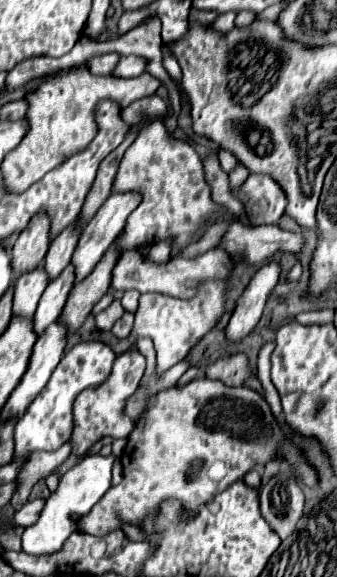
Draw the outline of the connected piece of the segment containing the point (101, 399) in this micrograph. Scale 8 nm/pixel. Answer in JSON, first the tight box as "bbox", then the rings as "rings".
{"bbox":[58,348,146,476],"rings":[[[130,348],[124,354],[116,356],[114,366],[110,376],[96,388],[86,388],[84,392],[80,392],[74,400],[74,430],[72,430],[72,438],[70,438],[70,446],[72,452],[70,456],[58,466],[58,476],[64,476],[70,468],[74,468],[78,464],[78,460],[86,454],[86,450],[90,450],[92,444],[96,444],[98,440],[110,436],[110,438],[126,438],[130,434],[130,428],[134,428],[134,422],[124,414],[124,406],[126,400],[136,392],[142,376],[146,370],[146,358],[136,350]]]}

